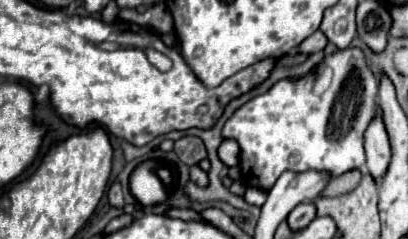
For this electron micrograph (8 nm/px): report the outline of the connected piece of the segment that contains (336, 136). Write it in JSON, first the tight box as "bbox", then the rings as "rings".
{"bbox":[223,48,377,190],"rings":[[[361,48],[337,50],[321,60],[321,64],[301,78],[283,78],[275,82],[265,94],[253,96],[241,108],[237,108],[231,118],[223,124],[223,138],[233,138],[239,144],[239,168],[241,182],[249,188],[271,190],[277,178],[285,170],[305,172],[319,170],[327,172],[331,178],[341,176],[349,170],[357,170],[365,164],[363,134],[369,122],[377,116],[377,78],[365,62]]]}

